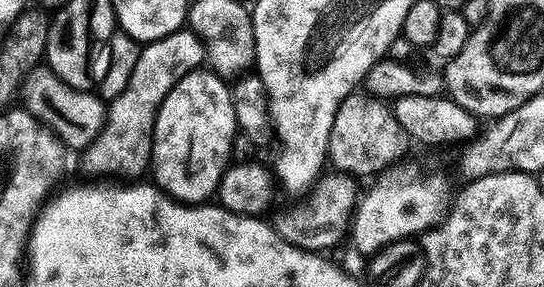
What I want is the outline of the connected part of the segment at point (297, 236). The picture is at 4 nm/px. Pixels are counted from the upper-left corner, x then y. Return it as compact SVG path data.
M324 172L316 180L316 185L307 193L308 202L298 212L284 214L274 222L276 231L290 244L313 252L328 252L331 246L340 242L340 237L350 230L352 211L358 201L357 179L350 174Z

